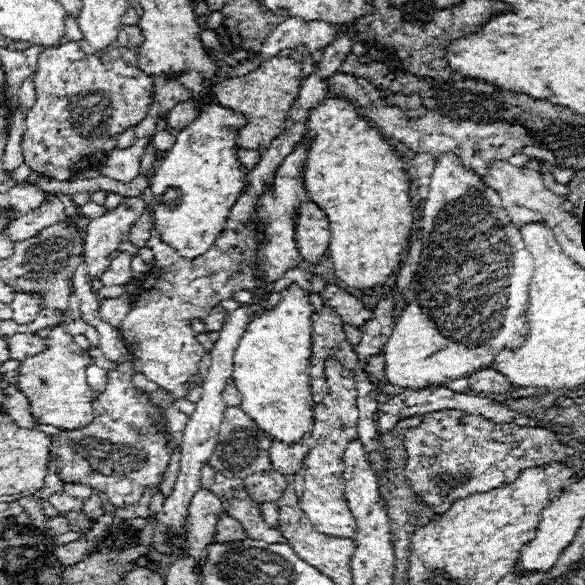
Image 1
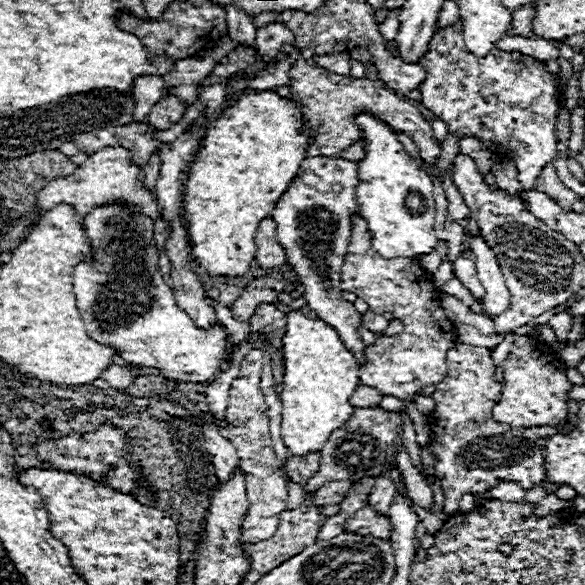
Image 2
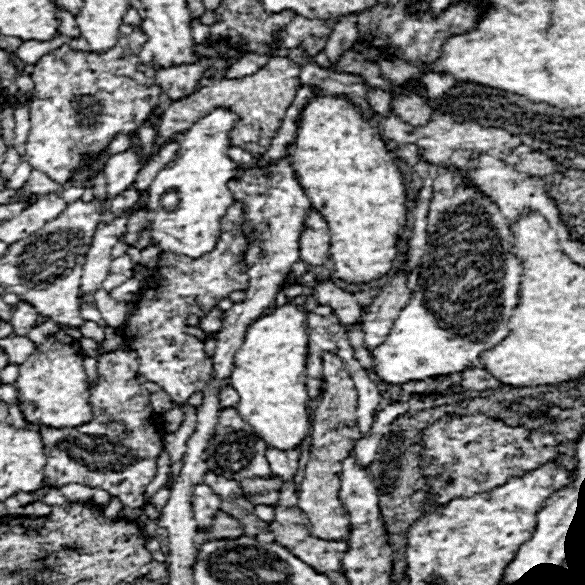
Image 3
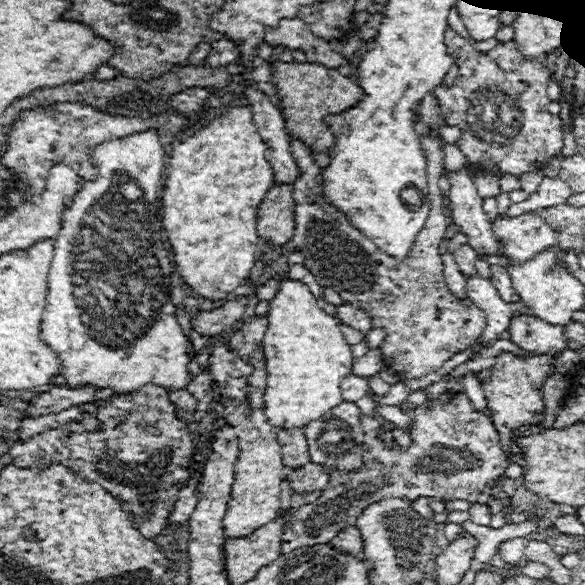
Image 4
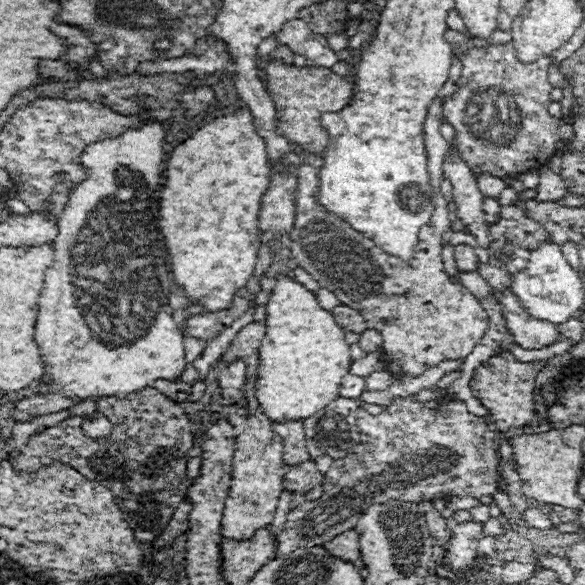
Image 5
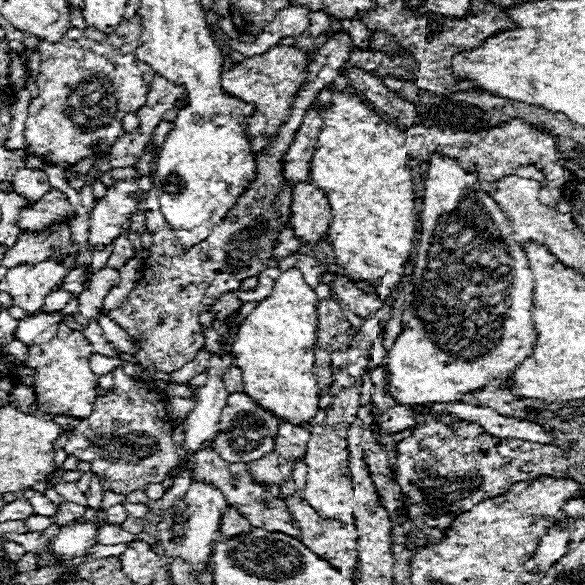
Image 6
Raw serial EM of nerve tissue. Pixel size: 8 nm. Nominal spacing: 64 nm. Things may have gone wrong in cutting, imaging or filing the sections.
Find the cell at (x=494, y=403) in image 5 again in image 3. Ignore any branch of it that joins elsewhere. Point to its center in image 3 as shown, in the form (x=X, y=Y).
(x=52, y=388)

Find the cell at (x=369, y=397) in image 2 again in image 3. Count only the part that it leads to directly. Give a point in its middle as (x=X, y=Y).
(x=227, y=396)

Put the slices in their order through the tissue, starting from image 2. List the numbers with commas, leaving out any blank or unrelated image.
2, 3, 1, 6, 4, 5

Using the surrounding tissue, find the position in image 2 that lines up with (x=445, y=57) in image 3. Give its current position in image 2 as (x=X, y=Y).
(x=139, y=57)

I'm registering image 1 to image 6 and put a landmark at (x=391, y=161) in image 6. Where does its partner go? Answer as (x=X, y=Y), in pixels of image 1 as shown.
(x=389, y=173)

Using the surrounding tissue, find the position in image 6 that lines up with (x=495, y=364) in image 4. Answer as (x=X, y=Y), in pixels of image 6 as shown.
(x=91, y=352)

